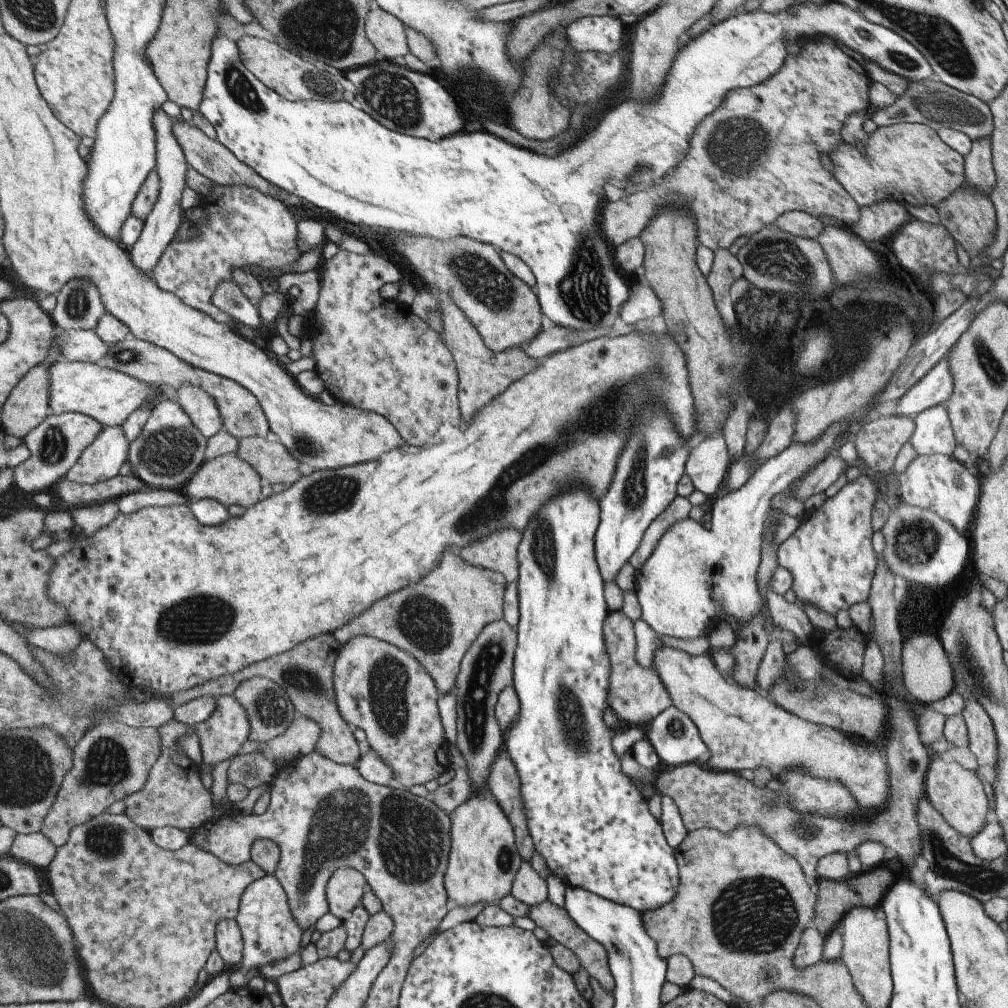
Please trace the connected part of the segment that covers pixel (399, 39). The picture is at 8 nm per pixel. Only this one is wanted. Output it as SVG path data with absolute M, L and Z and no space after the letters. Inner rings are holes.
M383 9L367 11L364 18L365 36L371 41L378 59L401 61L407 54L404 26L391 13Z

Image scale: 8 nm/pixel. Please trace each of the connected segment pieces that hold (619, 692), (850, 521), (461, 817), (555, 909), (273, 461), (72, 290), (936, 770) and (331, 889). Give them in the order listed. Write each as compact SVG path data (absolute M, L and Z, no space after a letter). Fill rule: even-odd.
M608 611L603 619L602 635L610 664L610 676L606 690L607 706L627 727L647 726L648 722L670 704L666 688L660 683L651 667L640 667L634 657L635 635L632 622L621 611Z
M861 472L854 480L847 481L832 497L826 497L824 503L817 509L809 511L805 517L803 525L795 529L781 544L779 544L776 550L776 559L779 566L787 569L792 576L791 589L794 590L796 596L796 602L799 606L802 602L812 602L824 610L827 614L835 616L836 612L845 612L851 604L857 602L863 602L867 600L870 591L871 579L876 567L877 555L871 549L871 534L873 533L870 516L874 500L876 499L876 484L873 482L871 477L868 477L864 472Z
M487 788L476 793L471 791L448 817L450 849L442 880L446 896L455 900L457 906L476 902L497 905L498 900L509 894L520 865L521 858L514 843L512 824Z
M545 899L538 905L533 905L528 908L527 917L529 917L535 926L543 928L544 931L550 936L552 941L555 941L561 946L568 948L577 958L579 964L588 976L595 978L606 992L612 992L614 987L614 980L608 969L608 962L606 957L606 950L604 946L601 946L596 940L593 940L590 936L587 936L581 928L579 928L569 915L565 912L563 907L559 905L551 904L548 899Z
M273 434L243 437L237 441L233 453L251 465L261 480L267 480L270 485L278 482L290 485L301 476L297 471L298 462Z
M69 279L55 294L56 303L49 318L63 331L93 330L106 312L98 290L88 279Z
M930 757L923 785L923 794L926 795L929 804L958 835L972 839L984 828L985 814L990 806L989 800L985 797L983 787L972 770L962 768L954 761L943 762Z
M338 868L326 880L324 897L328 912L341 922L349 918L350 912L362 899L363 887L366 882L355 869Z

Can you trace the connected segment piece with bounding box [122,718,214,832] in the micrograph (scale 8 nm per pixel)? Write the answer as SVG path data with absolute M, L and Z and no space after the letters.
M169 720L156 728L160 740L160 753L149 769L145 784L134 793L126 796L122 803L122 814L139 828L151 832L157 827L173 827L188 831L209 822L214 808L210 792L201 785L197 766L176 747L180 737L190 732L190 725Z

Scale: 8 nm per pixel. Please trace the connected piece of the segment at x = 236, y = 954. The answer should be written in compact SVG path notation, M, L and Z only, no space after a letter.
M223 919L215 925L214 949L224 964L235 966L242 957L242 936L234 919Z

